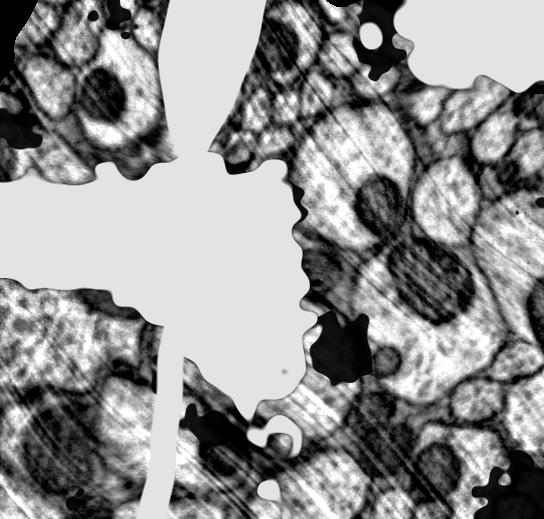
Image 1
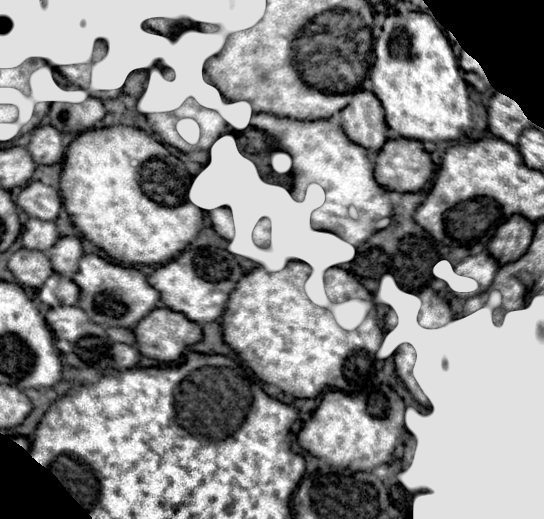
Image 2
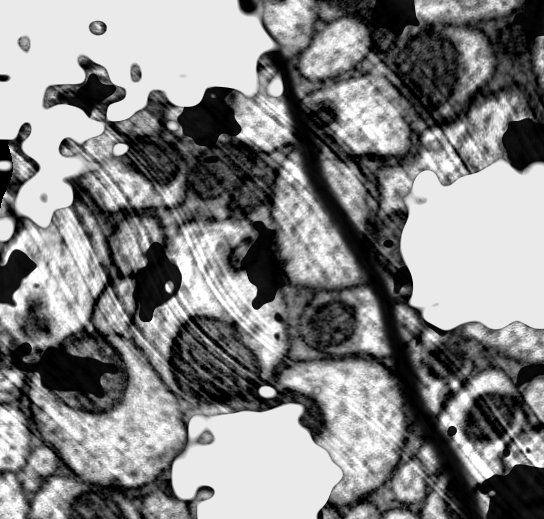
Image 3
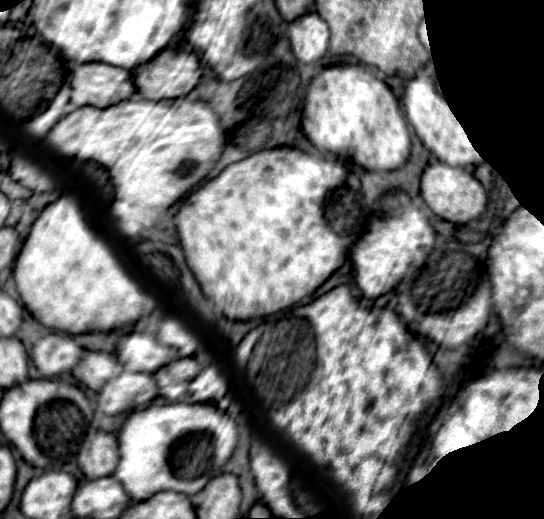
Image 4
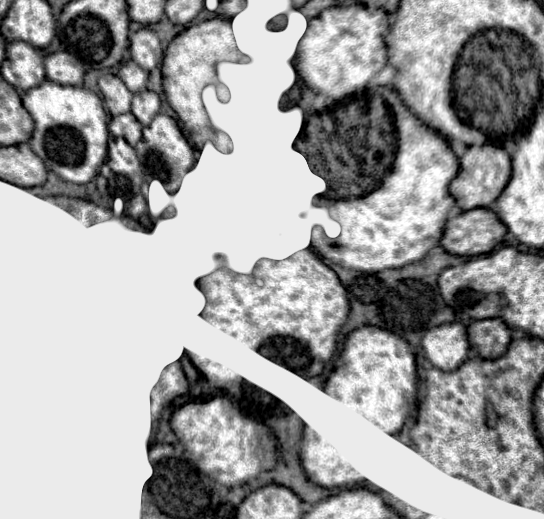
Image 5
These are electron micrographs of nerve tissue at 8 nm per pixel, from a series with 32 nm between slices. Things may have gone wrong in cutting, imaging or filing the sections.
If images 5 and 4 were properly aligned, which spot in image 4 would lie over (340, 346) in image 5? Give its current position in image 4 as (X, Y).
(328, 153)

